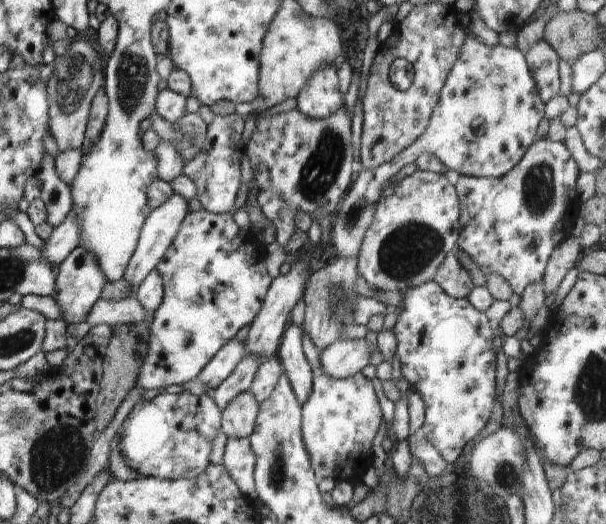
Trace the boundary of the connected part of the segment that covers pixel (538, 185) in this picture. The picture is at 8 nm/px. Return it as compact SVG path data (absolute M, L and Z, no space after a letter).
M547 138L536 139L533 141L529 148L527 148L527 152L523 155L523 158L505 175L501 178L493 178L493 177L472 177L467 175L461 175L457 184L455 184L455 188L458 194L458 199L460 202L460 219L461 223L461 236L457 239L458 248L463 250L465 254L469 254L469 258L476 262L479 265L479 268L482 270L483 274L487 276L488 274L497 274L502 276L512 288L512 292L515 294L521 294L525 287L528 284L536 283L542 280L546 264L548 263L549 257L553 252L553 249L563 242L567 236L570 234L571 227L573 226L573 222L569 223L567 218L569 218L569 214L571 214L571 200L568 197L568 192L571 188L579 189L576 184L576 180L578 179L580 172L576 167L575 161L571 156L571 153L565 147L564 142L555 142L549 140Z

